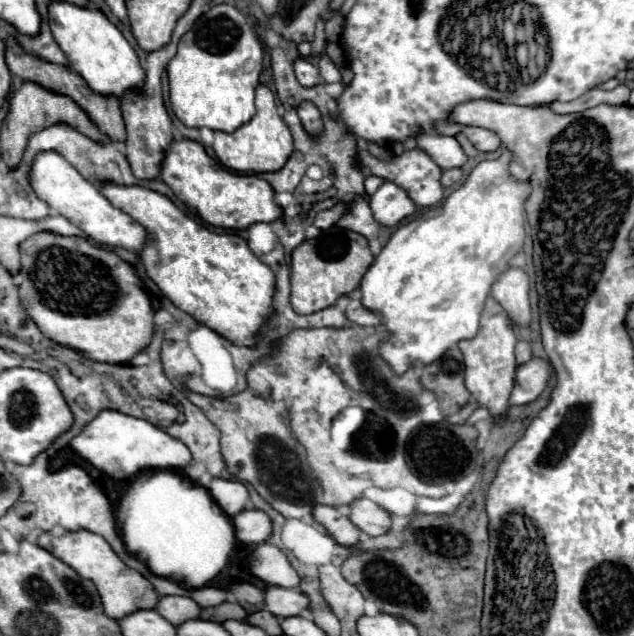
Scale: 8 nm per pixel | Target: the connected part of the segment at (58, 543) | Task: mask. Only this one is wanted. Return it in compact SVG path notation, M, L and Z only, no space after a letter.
M74 531L62 537L56 537L52 533L42 533L38 537L38 545L50 551L60 561L64 561L66 565L70 565L84 579L94 581L98 593L102 595L104 613L112 619L122 619L140 609L154 609L160 599L160 595L154 591L154 585L146 577L142 577L138 571L126 567L126 563L122 563L122 559L114 553L114 549L106 543L106 539L102 539L96 533Z

